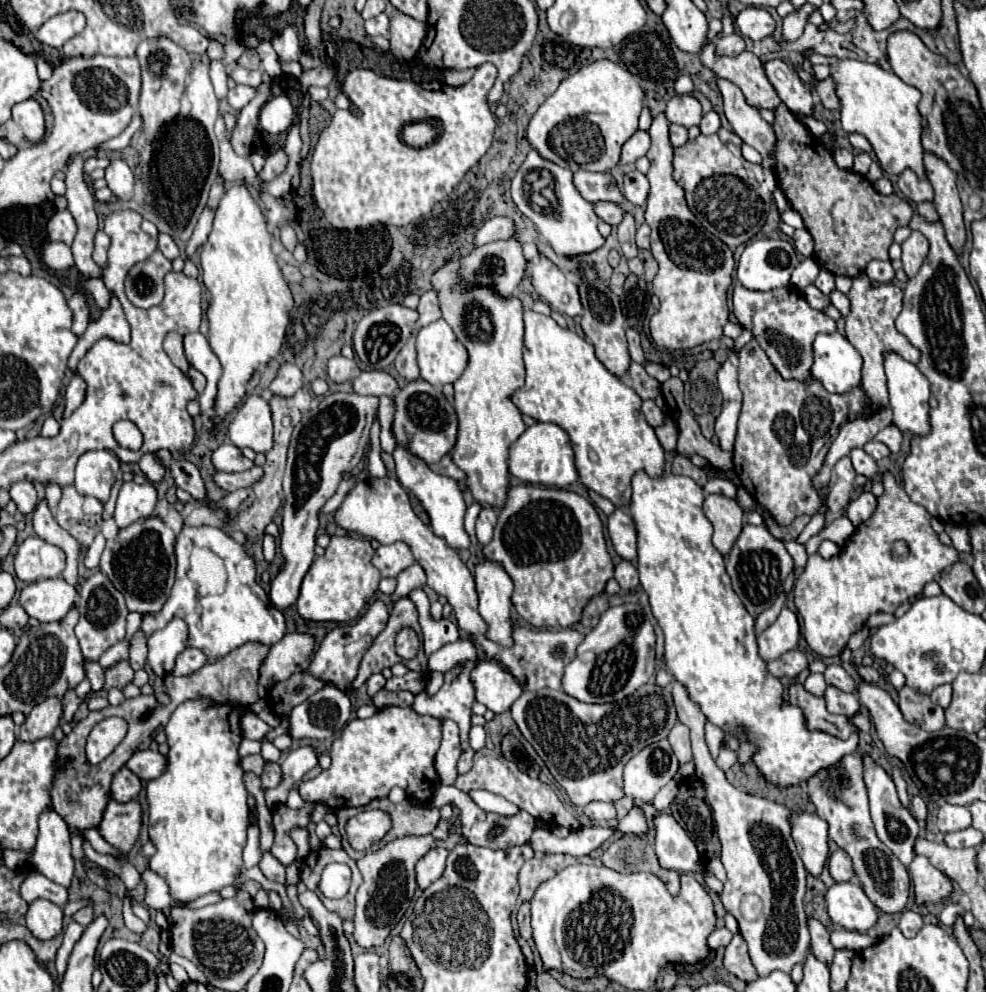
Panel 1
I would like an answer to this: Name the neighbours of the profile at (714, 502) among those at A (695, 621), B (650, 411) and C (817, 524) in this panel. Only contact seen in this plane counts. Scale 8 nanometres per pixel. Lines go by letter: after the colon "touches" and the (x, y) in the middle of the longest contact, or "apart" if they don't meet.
A: touches (712, 528)
B: apart
C: apart

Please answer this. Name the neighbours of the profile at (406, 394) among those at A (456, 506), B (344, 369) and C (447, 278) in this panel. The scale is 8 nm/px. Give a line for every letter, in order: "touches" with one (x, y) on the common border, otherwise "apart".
A: touches (414, 455)
B: apart
C: touches (457, 426)

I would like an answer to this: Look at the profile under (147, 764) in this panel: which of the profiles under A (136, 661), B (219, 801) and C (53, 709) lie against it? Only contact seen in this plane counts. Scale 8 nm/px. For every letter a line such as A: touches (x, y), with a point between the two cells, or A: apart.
A: apart
B: touches (163, 772)
C: apart

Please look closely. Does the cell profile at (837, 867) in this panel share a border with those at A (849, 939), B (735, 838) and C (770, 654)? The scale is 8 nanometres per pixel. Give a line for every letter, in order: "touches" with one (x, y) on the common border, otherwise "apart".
A: apart
B: apart
C: apart

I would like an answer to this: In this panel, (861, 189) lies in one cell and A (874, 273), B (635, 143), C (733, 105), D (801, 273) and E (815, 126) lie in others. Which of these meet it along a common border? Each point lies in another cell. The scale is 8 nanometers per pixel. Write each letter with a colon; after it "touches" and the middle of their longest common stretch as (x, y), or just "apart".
A: touches (874, 259)
B: apart
C: touches (773, 146)
D: touches (816, 261)
E: touches (807, 129)

